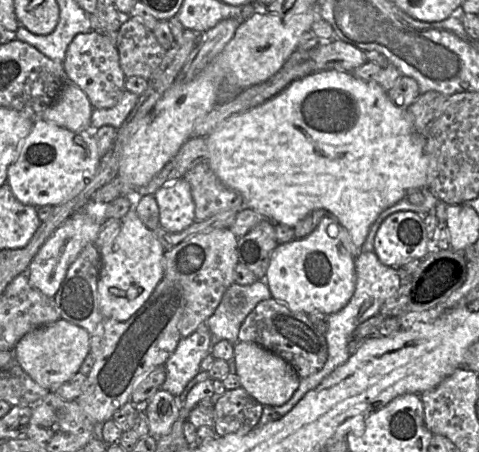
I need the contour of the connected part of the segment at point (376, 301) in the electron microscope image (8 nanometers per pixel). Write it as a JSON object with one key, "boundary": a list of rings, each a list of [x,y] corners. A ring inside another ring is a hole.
{"boundary":[[[361,252],[357,256],[355,260],[355,275],[355,291],[350,301],[338,312],[328,315],[328,330],[325,335],[328,346],[328,357],[324,366],[318,372],[308,377],[300,378],[298,388],[292,397],[283,405],[264,405],[260,421],[256,428],[260,428],[269,422],[283,417],[308,391],[317,387],[332,371],[345,363],[351,356],[348,351],[348,344],[352,340],[356,328],[364,321],[379,314],[380,308],[384,302],[393,296],[401,286],[400,278],[397,275],[395,268],[383,265],[374,252]]]}

